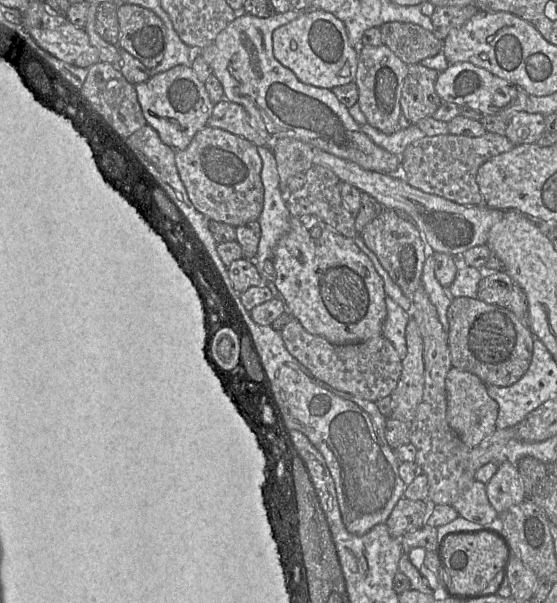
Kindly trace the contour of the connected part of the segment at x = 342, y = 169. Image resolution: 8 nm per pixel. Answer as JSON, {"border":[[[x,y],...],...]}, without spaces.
{"border":[[[315,150],[313,165],[330,169],[342,183],[348,183],[361,192],[374,197],[384,208],[406,215],[418,228],[430,252],[446,253],[460,258],[470,248],[487,242],[491,227],[501,220],[503,211],[486,205],[466,206],[443,197],[425,193],[409,185],[403,176],[387,175],[366,170],[354,162],[334,156],[322,150]]]}

